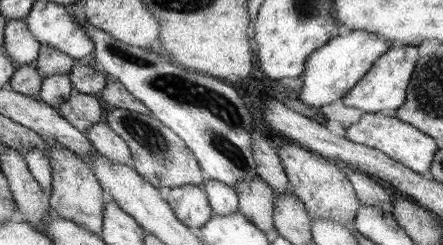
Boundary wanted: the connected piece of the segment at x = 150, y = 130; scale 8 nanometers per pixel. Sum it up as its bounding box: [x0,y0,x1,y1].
[106,108,208,188]

